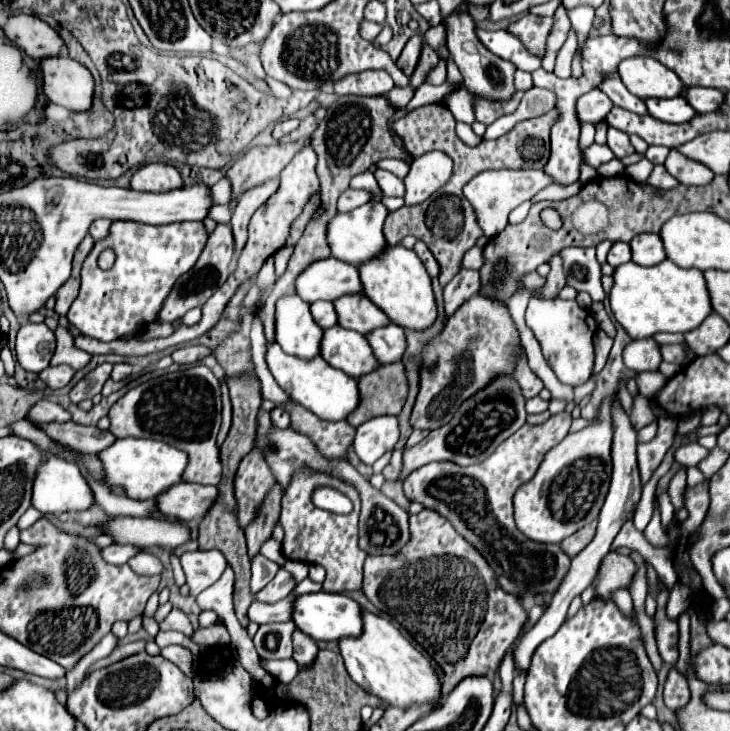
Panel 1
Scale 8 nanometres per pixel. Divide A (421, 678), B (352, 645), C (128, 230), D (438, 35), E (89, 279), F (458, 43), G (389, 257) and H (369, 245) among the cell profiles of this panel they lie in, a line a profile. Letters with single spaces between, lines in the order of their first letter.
A B
C E
D
F
G
H

